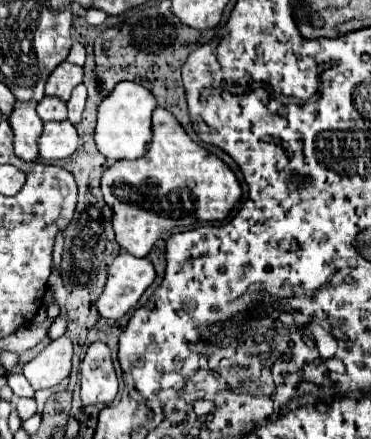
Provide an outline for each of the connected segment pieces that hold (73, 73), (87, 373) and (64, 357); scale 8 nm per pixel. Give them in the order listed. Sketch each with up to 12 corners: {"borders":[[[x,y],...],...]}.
{"borders":[[[63,61],[45,87],[47,97],[69,99],[83,69]],[[95,341],[81,361],[81,399],[117,397],[111,351]],[[51,341],[23,365],[33,389],[59,385],[71,373],[73,345]]]}

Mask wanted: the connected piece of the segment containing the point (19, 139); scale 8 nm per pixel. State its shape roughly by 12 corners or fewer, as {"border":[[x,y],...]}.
{"border":[[15,101],[7,119],[15,153],[23,161],[39,157],[43,129],[35,101]]}

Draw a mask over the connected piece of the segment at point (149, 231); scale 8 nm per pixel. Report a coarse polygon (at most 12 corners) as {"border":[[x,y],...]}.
{"border":[[153,111],[149,151],[101,177],[115,241],[223,221],[235,173]]}

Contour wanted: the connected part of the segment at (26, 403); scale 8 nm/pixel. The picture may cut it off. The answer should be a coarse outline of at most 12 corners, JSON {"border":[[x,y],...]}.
{"border":[[19,399],[17,415],[21,421],[37,411],[35,399]]}

